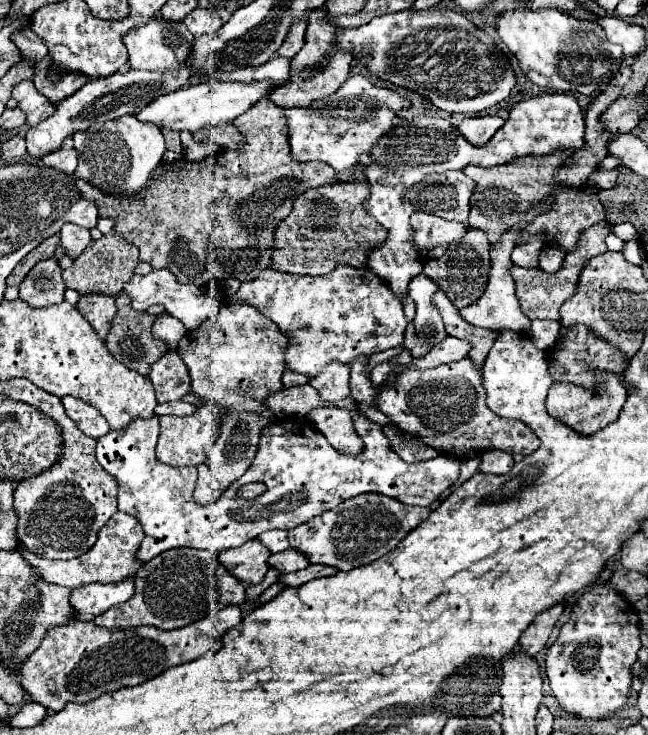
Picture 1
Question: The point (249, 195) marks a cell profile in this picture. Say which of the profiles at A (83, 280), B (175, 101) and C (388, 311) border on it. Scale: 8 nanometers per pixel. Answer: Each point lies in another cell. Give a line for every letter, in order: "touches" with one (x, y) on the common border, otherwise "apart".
A: touches (128, 241)
B: touches (248, 108)
C: touches (256, 276)

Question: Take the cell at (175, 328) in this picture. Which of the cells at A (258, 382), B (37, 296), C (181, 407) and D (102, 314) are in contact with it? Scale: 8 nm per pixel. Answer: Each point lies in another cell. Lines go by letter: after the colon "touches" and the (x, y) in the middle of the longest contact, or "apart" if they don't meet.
A: touches (179, 340)
B: apart
C: apart
D: apart

